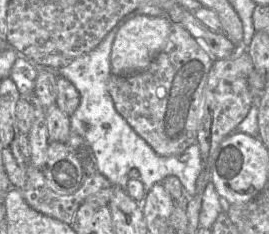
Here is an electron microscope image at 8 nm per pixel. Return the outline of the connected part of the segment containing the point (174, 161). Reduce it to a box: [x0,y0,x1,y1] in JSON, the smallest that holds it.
[54,19,202,197]

